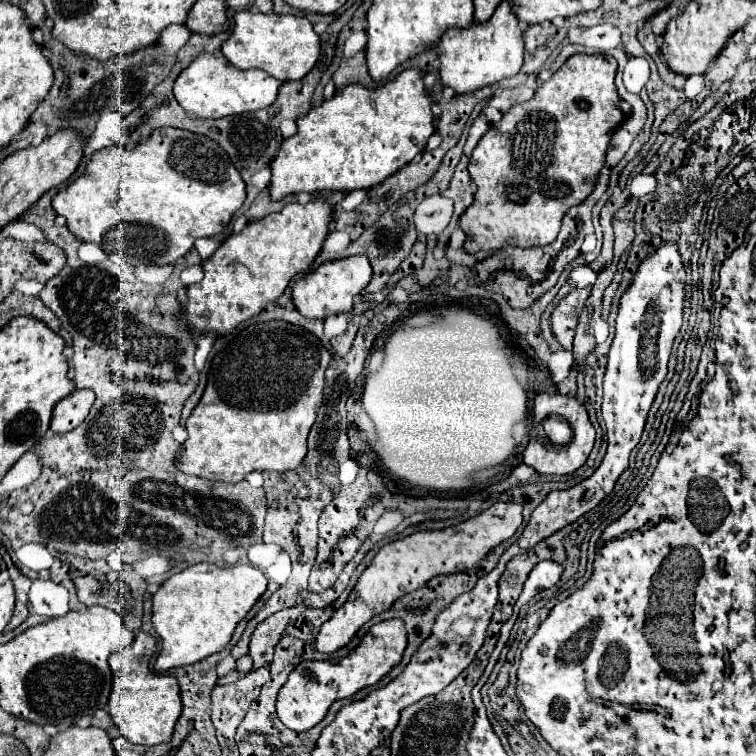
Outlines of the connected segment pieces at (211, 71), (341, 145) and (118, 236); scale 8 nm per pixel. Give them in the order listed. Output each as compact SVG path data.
M201 54L179 74L173 86L173 94L189 116L217 120L225 116L237 116L269 108L277 100L279 86L281 82L269 76L265 70L237 70L223 56Z
M407 68L397 74L395 80L383 84L381 88L369 90L359 84L349 84L335 92L331 100L325 100L319 108L311 108L305 116L297 118L297 134L283 140L275 160L271 162L271 198L281 200L287 194L297 192L321 192L321 190L361 190L373 188L387 176L395 174L399 168L417 158L429 136L435 132L433 100L425 90L425 74L419 68Z
M159 128L155 130L149 140L137 144L135 150L125 150L123 146L113 146L113 148L105 148L105 150L97 150L93 152L91 160L85 166L85 172L81 178L73 180L65 190L61 190L55 198L53 198L53 208L57 214L67 218L67 228L81 238L83 242L93 242L99 244L107 254L117 252L123 254L129 266L139 266L139 264L157 264L157 266L167 266L167 264L175 264L179 258L183 258L195 244L195 240L199 238L209 238L215 236L219 232L223 232L223 228L231 222L233 214L243 206L245 202L245 182L241 180L239 172L235 170L235 166L231 164L227 152L213 140L199 136L199 134L191 134L187 130L179 130L179 128Z

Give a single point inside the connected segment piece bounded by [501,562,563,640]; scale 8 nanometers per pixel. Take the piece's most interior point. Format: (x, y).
(545, 575)

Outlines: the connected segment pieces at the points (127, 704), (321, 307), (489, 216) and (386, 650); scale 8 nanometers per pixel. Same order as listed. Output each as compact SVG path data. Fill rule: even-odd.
M135 630L135 642L129 648L123 648L109 657L109 666L113 673L113 690L108 702L109 714L121 734L131 744L157 746L169 742L173 726L181 716L181 696L177 680L167 674L157 674L151 668L151 658L155 650L157 640L143 630Z
M363 254L323 262L317 270L303 274L295 282L293 302L295 302L297 310L307 318L327 318L331 314L351 312L355 296L361 294L361 290L371 282L371 278L373 278L373 268L371 268L367 256L363 256Z
M575 54L571 56L553 76L551 80L547 80L541 88L537 88L535 96L523 104L515 104L511 110L507 110L503 114L503 118L493 124L487 134L479 140L477 148L473 150L473 156L471 156L471 162L469 162L469 174L473 178L473 182L477 184L477 192L475 192L475 200L473 204L463 212L461 216L461 228L463 232L467 234L467 240L465 240L465 250L469 254L477 254L477 252L493 252L493 250L499 250L507 244L515 244L519 248L529 248L529 246L545 246L545 244L551 244L557 234L559 234L559 228L561 228L561 220L563 216L567 214L569 208L581 204L593 190L595 190L595 182L599 178L599 172L603 170L605 166L605 154L607 154L607 148L609 148L609 134L623 122L623 112L621 112L621 98L617 94L617 88L613 84L615 80L615 74L617 74L617 60L615 58L603 58L603 56L595 56L595 54Z
M387 620L381 624L375 624L361 644L345 658L341 660L305 660L301 662L291 674L289 680L283 684L283 688L277 694L277 716L279 720L295 730L295 732L305 732L317 726L329 712L331 704L343 698L355 696L359 690L367 686L375 686L381 682L393 666L397 666L403 658L403 650L407 646L407 630L403 622L399 620Z

